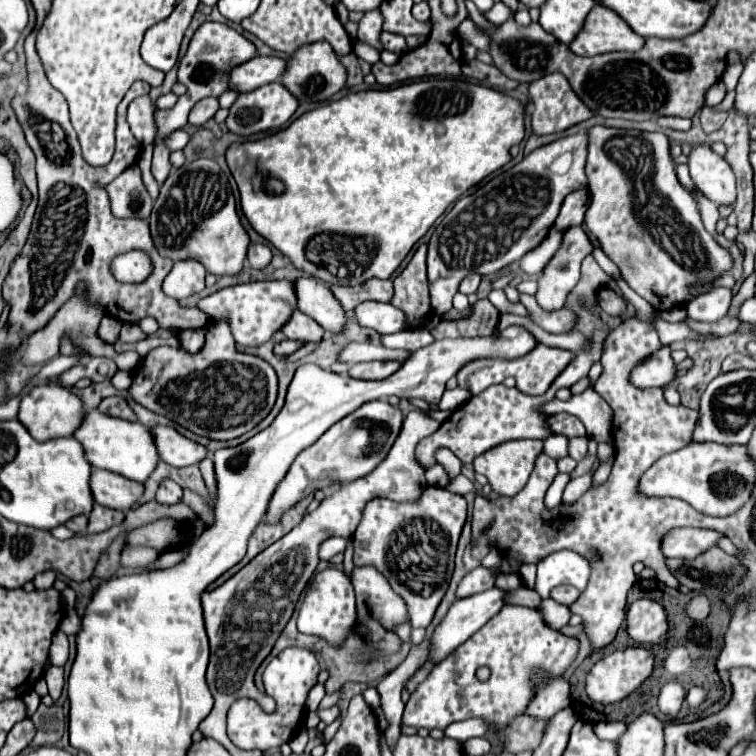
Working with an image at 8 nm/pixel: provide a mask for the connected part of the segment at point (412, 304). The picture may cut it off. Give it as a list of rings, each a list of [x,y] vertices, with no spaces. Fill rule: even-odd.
[[[422,243],[406,269],[394,279],[394,301],[412,323],[418,323],[430,313],[430,295],[426,279],[426,245]]]

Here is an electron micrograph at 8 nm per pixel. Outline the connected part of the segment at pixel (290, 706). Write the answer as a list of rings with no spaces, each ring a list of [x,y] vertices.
[[[288,647],[280,655],[276,655],[264,671],[264,687],[266,687],[266,693],[276,701],[276,711],[266,713],[252,699],[238,699],[228,711],[230,741],[240,749],[260,749],[260,751],[288,743],[302,725],[302,717],[306,715],[306,709],[304,709],[306,693],[316,683],[318,669],[320,667],[314,653],[306,653],[306,649]]]

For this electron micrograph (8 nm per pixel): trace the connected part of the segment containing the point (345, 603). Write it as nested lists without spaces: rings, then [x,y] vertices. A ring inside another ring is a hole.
[[[328,567],[320,573],[316,573],[306,589],[306,597],[302,603],[302,609],[298,613],[298,629],[302,633],[312,633],[324,637],[328,643],[338,645],[348,629],[356,621],[356,601],[354,601],[354,589],[350,583],[350,577],[338,569],[338,567]]]

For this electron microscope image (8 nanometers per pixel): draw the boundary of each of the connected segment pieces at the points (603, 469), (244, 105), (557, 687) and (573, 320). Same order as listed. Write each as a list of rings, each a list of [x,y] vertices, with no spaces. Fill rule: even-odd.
[[[612,459],[596,469],[594,479],[592,479],[592,487],[598,487],[598,485],[602,485],[602,483],[608,479],[608,475],[610,475],[610,467],[612,467]]]
[[[276,81],[276,83],[262,85],[256,91],[242,93],[238,97],[238,101],[230,107],[230,115],[226,119],[226,125],[230,131],[234,131],[242,137],[248,137],[248,135],[254,135],[260,131],[280,129],[294,115],[296,109],[298,109],[298,99],[280,81]]]
[[[566,679],[562,681],[550,681],[550,685],[546,685],[546,689],[540,689],[540,695],[534,697],[534,701],[530,703],[528,715],[536,715],[536,717],[552,717],[554,713],[558,713],[564,707],[570,707],[570,685]]]
[[[520,295],[520,303],[528,309],[528,319],[550,333],[568,333],[578,325],[578,315],[566,307],[556,311],[544,311],[532,295]]]

